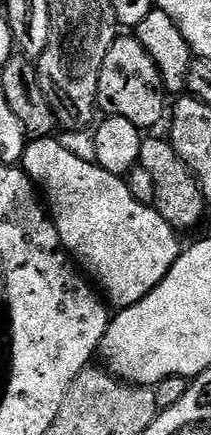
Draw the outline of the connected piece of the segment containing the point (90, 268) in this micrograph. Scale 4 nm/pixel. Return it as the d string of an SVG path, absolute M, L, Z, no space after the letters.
M57 137L27 141L20 169L40 191L48 213L54 219L54 227L62 241L63 250L93 279L111 307L126 310L136 304L141 298L152 293L176 264L180 253L179 231L173 230L153 206L140 204L140 200L132 196L132 192L119 175L100 168L97 162L80 159L75 153L64 148L64 144Z

